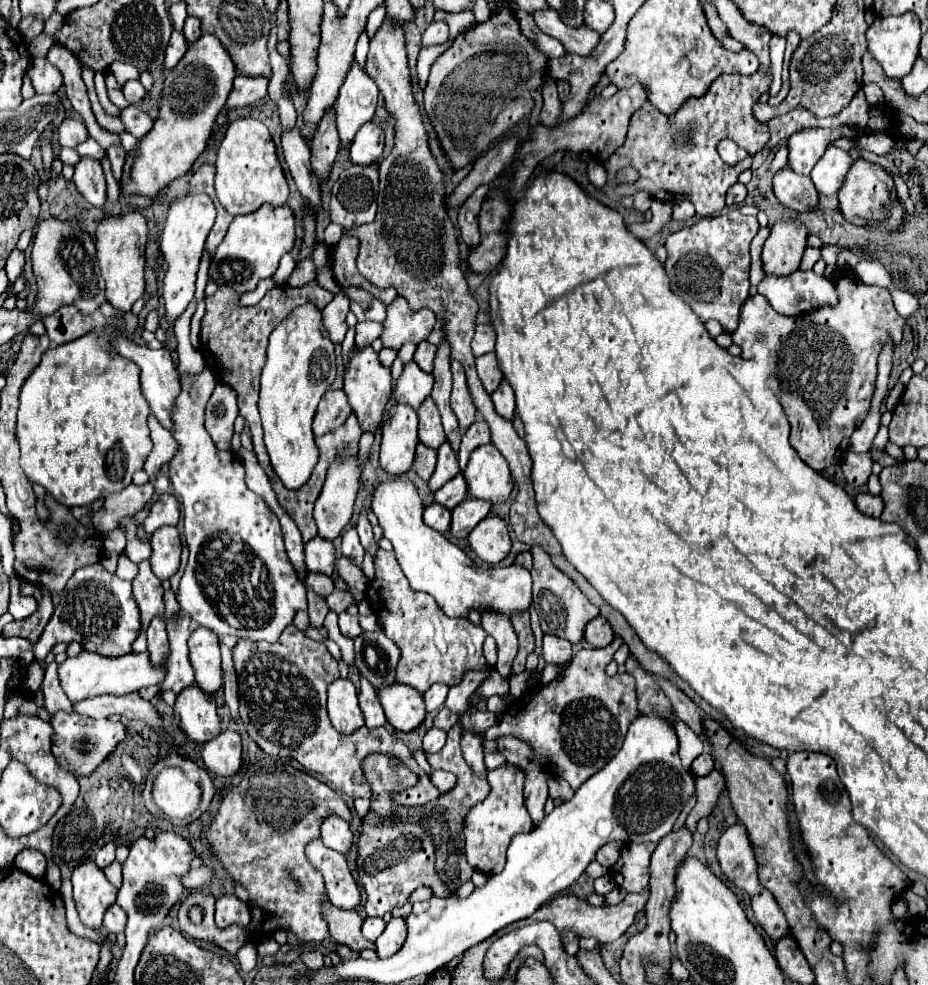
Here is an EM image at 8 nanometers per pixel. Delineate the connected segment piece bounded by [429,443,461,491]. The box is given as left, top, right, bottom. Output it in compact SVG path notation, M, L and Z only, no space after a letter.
M443 443L443 445L439 447L437 469L435 469L435 473L431 475L431 479L429 479L431 491L441 489L441 487L443 487L451 477L455 477L459 471L461 471L461 469L459 469L459 465L457 465L457 455L455 455L455 451L451 449L451 445Z

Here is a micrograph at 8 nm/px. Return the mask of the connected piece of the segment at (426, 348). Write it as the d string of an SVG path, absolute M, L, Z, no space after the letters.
M423 341L423 343L417 345L417 351L415 351L413 361L415 361L423 371L431 373L431 371L433 371L433 357L435 357L435 351L437 351L435 345L431 345L429 341Z

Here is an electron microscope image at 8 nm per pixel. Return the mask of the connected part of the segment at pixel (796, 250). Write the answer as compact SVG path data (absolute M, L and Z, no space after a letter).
M777 221L771 227L771 235L763 245L763 271L765 275L785 277L799 269L805 243L807 227L799 221Z

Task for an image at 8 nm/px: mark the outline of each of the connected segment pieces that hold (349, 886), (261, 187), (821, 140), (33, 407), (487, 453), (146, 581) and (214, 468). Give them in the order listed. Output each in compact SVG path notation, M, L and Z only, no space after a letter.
M319 837L307 845L305 853L307 859L311 859L311 865L323 875L325 893L331 903L341 909L355 909L359 905L359 889L349 871L347 859L341 853L327 849Z
M237 117L229 123L225 139L217 151L217 175L215 175L215 191L217 199L231 215L247 215L257 211L263 203L283 205L287 201L289 189L277 159L275 143L269 135L269 129L253 119L253 117Z
M803 129L789 139L789 167L799 175L809 175L831 141L839 137L857 137L857 129Z
M89 331L75 341L49 347L19 391L15 437L21 453L21 469L65 507L85 507L95 499L105 499L111 493L123 491L131 483L133 473L143 469L153 447L147 427L149 413L151 409L139 387L137 365L119 357L111 349L105 333Z
M493 443L481 445L471 453L463 475L467 481L467 495L491 501L491 505L507 501L513 491L509 465Z
M147 559L141 561L137 567L139 567L139 573L131 583L133 583L133 597L135 597L135 601L139 605L139 613L141 613L141 633L145 633L151 619L165 615L165 607L163 607L165 589L161 585L161 581L153 575Z
M211 371L203 375L181 377L183 393L177 399L173 413L175 433L173 437L179 443L179 453L169 463L171 483L181 499L183 523L185 523L185 541L189 545L189 563L181 577L177 591L177 603L183 613L189 613L191 619L221 635L237 635L253 641L277 641L281 631L293 621L295 611L307 609L305 587L299 581L283 543L283 533L279 519L267 509L263 499L255 495L245 483L243 461L227 451L215 449L209 433L203 427L205 405L217 385L217 377Z

